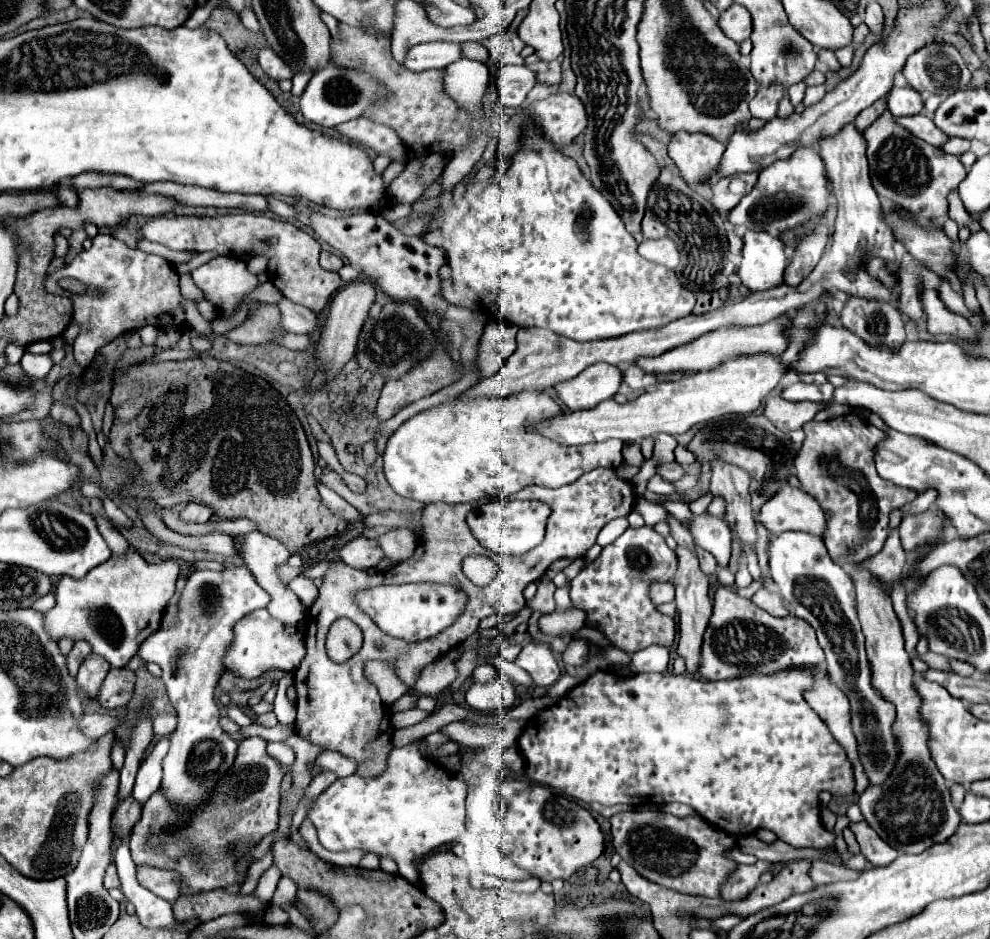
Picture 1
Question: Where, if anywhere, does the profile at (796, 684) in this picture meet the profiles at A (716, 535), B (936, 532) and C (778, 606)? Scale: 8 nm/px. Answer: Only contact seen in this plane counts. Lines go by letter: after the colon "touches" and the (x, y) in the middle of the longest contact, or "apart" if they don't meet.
A: apart
B: apart
C: apart

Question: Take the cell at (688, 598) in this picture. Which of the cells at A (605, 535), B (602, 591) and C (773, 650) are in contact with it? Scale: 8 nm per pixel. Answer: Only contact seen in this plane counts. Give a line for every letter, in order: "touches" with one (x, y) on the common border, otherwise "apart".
A: apart
B: touches (677, 566)
C: touches (702, 636)

